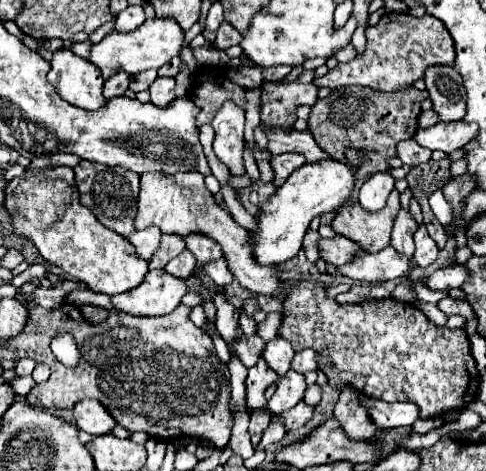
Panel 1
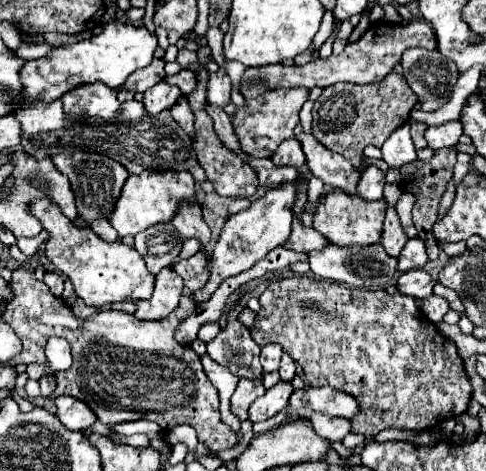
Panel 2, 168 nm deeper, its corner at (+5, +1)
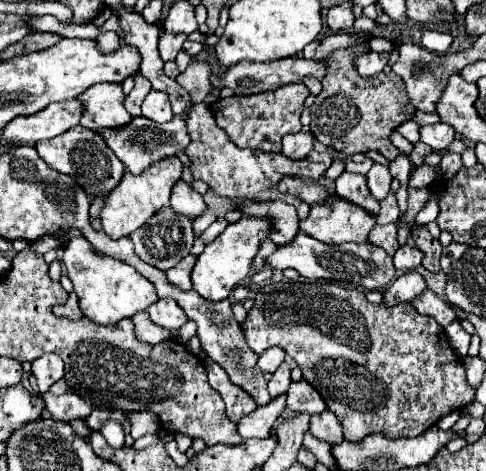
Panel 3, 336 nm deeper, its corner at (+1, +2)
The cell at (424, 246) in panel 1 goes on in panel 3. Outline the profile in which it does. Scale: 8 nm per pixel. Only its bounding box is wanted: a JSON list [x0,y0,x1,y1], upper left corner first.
[393,245,423,271]

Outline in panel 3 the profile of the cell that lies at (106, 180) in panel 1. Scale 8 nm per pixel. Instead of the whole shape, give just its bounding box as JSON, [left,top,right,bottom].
[35,125,125,197]

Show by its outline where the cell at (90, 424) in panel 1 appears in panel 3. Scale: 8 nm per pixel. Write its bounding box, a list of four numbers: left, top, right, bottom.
[41,393,91,421]

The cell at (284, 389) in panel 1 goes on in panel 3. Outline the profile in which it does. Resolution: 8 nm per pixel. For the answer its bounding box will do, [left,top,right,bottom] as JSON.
[237,395,287,439]

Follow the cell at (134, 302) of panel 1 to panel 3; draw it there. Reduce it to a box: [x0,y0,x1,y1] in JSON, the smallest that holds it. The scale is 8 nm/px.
[147,297,187,331]

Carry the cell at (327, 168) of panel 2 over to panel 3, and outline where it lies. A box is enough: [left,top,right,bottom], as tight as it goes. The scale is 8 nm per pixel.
[337,171,379,215]

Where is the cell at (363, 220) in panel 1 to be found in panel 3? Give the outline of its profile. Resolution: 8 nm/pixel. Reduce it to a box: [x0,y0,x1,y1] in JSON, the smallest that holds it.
[299,195,377,245]

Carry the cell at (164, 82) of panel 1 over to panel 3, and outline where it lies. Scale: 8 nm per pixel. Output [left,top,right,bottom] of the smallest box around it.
[143,89,173,123]

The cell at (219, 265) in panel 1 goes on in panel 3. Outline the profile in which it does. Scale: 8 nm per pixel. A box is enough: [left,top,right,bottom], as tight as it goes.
[167,255,197,291]

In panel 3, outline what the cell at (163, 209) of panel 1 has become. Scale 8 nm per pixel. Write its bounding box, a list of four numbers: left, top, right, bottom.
[101,157,183,239]

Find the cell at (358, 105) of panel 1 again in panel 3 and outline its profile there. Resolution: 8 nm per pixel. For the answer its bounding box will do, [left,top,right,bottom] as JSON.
[311,45,415,159]

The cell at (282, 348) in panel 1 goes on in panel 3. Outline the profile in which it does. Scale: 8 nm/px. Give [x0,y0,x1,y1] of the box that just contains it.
[259,347,285,373]

